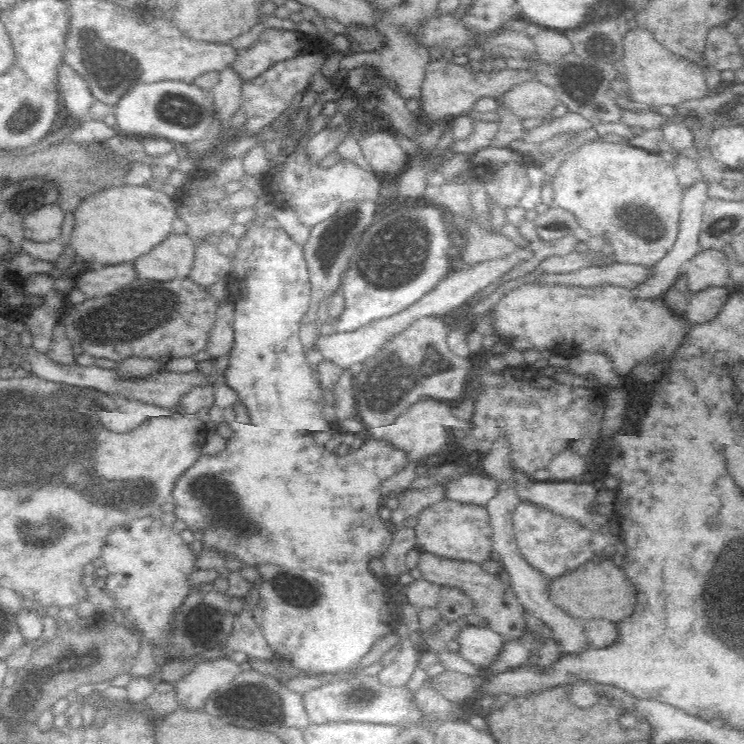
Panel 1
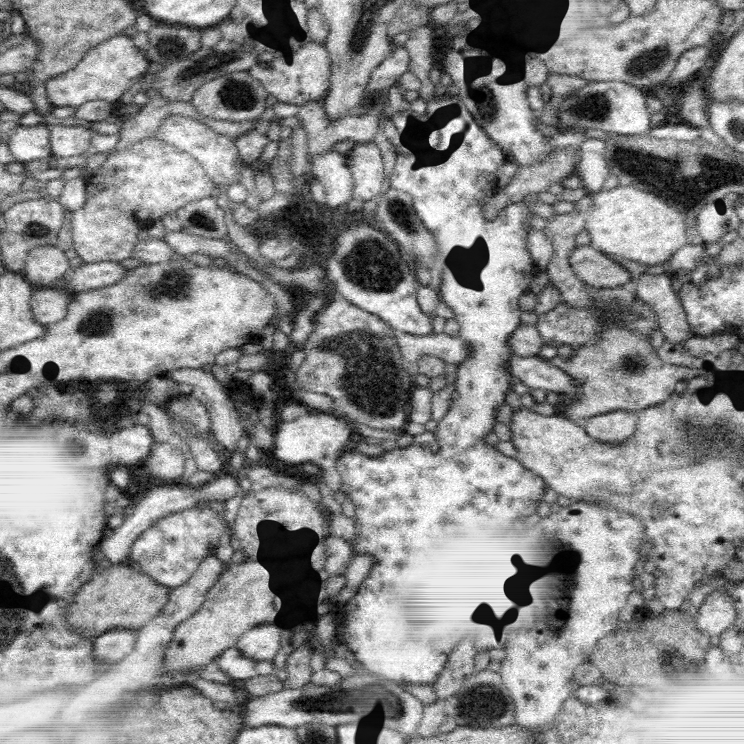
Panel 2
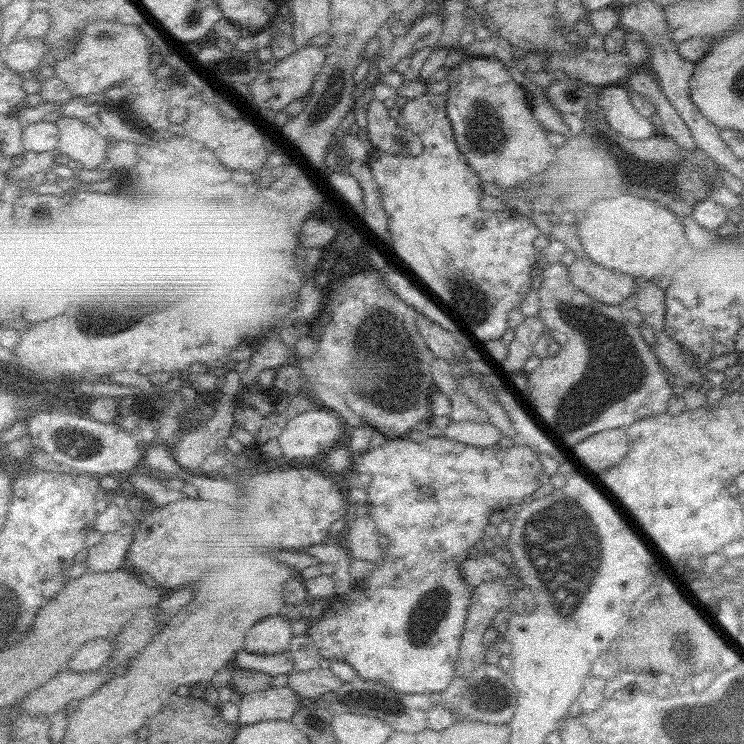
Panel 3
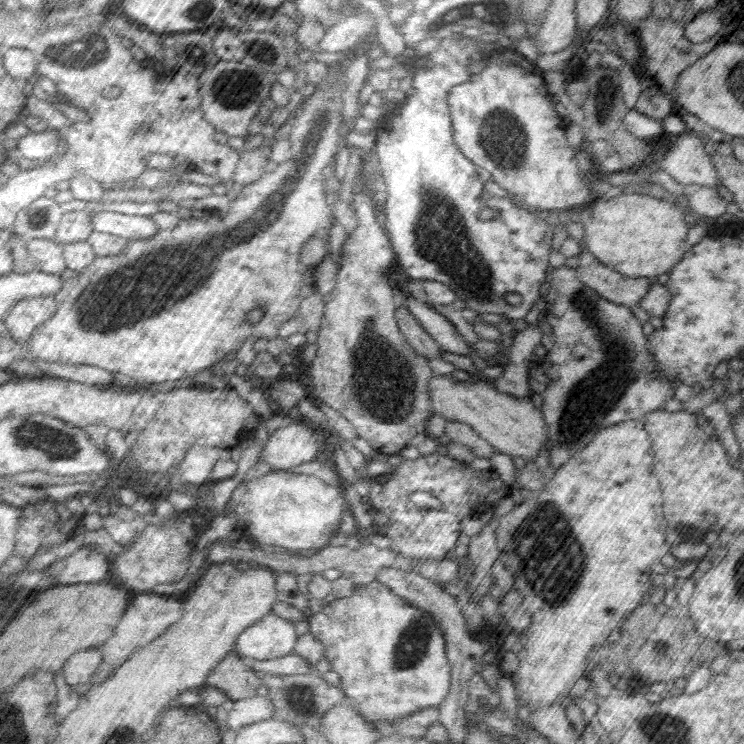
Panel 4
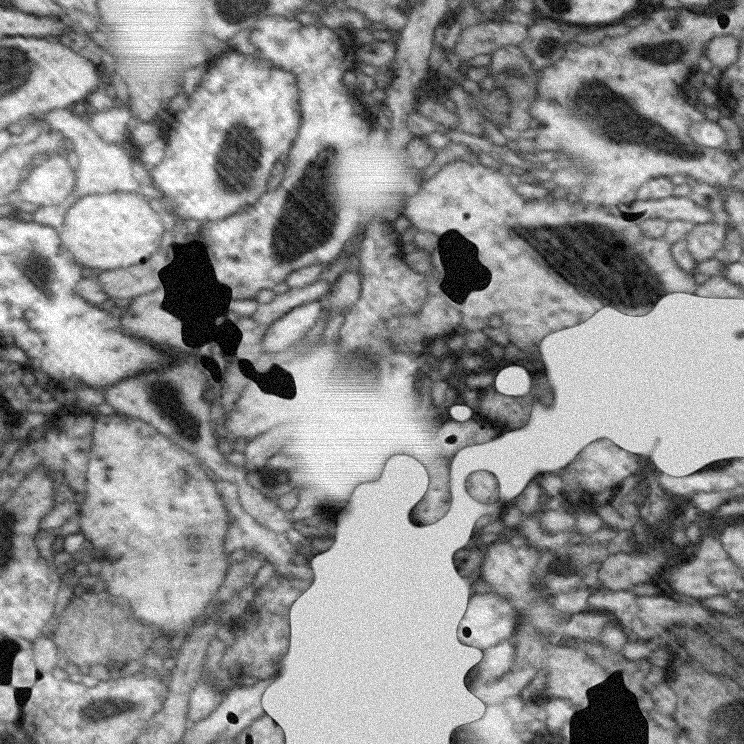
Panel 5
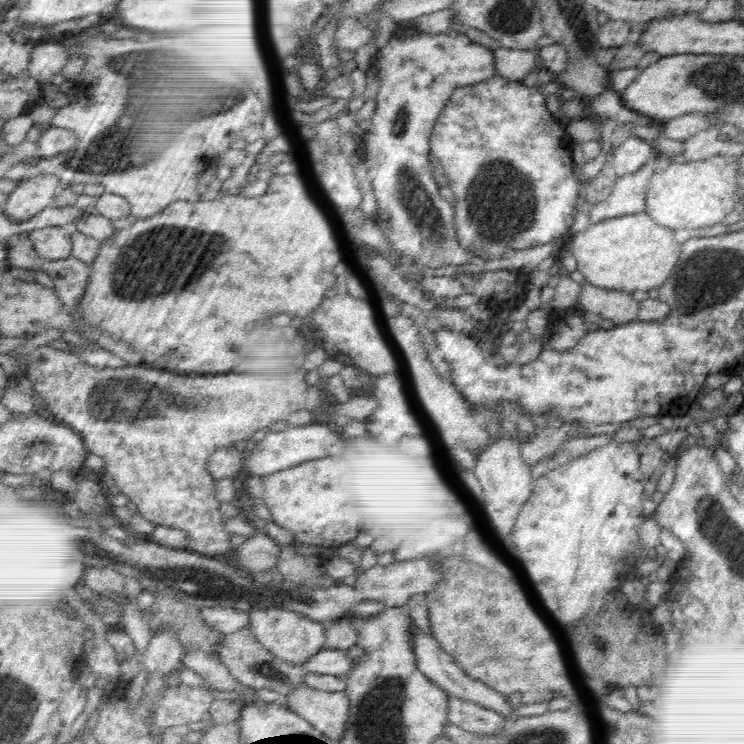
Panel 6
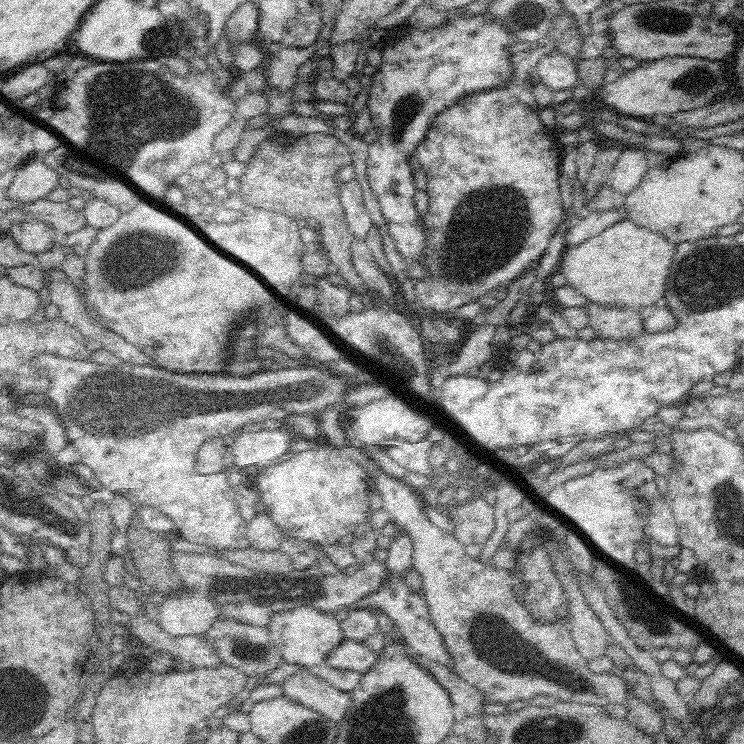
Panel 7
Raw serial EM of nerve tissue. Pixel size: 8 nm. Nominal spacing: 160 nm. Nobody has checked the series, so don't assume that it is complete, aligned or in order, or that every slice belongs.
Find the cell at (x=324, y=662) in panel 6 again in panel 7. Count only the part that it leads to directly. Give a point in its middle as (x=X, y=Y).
(x=351, y=656)

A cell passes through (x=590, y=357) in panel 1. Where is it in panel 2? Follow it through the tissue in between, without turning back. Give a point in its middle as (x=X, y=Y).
(x=227, y=430)

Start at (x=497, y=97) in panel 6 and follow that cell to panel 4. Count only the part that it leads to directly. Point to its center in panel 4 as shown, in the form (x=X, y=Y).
(x=502, y=119)

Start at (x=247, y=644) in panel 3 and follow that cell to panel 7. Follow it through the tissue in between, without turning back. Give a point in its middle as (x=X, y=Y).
(x=304, y=636)

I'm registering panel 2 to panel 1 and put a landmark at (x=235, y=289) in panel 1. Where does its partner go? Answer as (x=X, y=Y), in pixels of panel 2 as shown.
(x=521, y=288)

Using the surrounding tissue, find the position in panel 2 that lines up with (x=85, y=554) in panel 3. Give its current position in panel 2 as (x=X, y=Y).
(x=82, y=557)

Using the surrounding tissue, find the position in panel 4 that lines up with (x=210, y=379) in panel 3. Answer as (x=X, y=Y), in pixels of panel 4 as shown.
(x=203, y=386)

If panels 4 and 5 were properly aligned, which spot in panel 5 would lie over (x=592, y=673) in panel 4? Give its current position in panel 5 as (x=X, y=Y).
(x=157, y=661)

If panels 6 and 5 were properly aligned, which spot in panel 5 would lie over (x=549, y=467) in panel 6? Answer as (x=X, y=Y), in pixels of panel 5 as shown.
(x=180, y=446)

